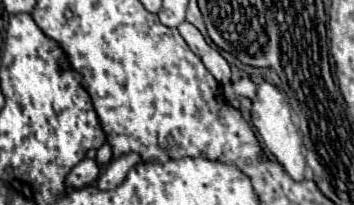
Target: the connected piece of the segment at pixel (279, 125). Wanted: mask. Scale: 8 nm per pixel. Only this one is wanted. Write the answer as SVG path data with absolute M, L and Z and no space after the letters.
M263 81L257 87L257 95L251 103L251 123L255 125L255 129L259 131L259 137L263 141L263 147L267 151L271 151L275 155L275 159L285 167L285 171L289 173L291 179L295 181L303 181L303 171L305 171L305 155L303 155L303 141L301 141L301 133L293 123L291 117L291 105L287 103L287 99L277 91L275 85Z

